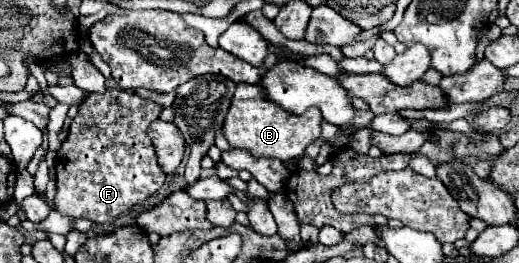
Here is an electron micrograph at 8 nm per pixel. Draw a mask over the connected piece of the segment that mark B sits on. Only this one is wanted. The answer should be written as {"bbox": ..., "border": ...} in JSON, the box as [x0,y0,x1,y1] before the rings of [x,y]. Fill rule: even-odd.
{"bbox":[224,83,322,161],"border":[[[238,83],[224,121],[224,137],[232,147],[246,149],[254,157],[274,157],[280,161],[302,157],[306,147],[320,139],[322,113],[318,109],[308,109],[308,113],[304,115],[294,115],[276,105],[274,101],[266,99],[266,93],[262,91],[264,89],[260,83]]]}

